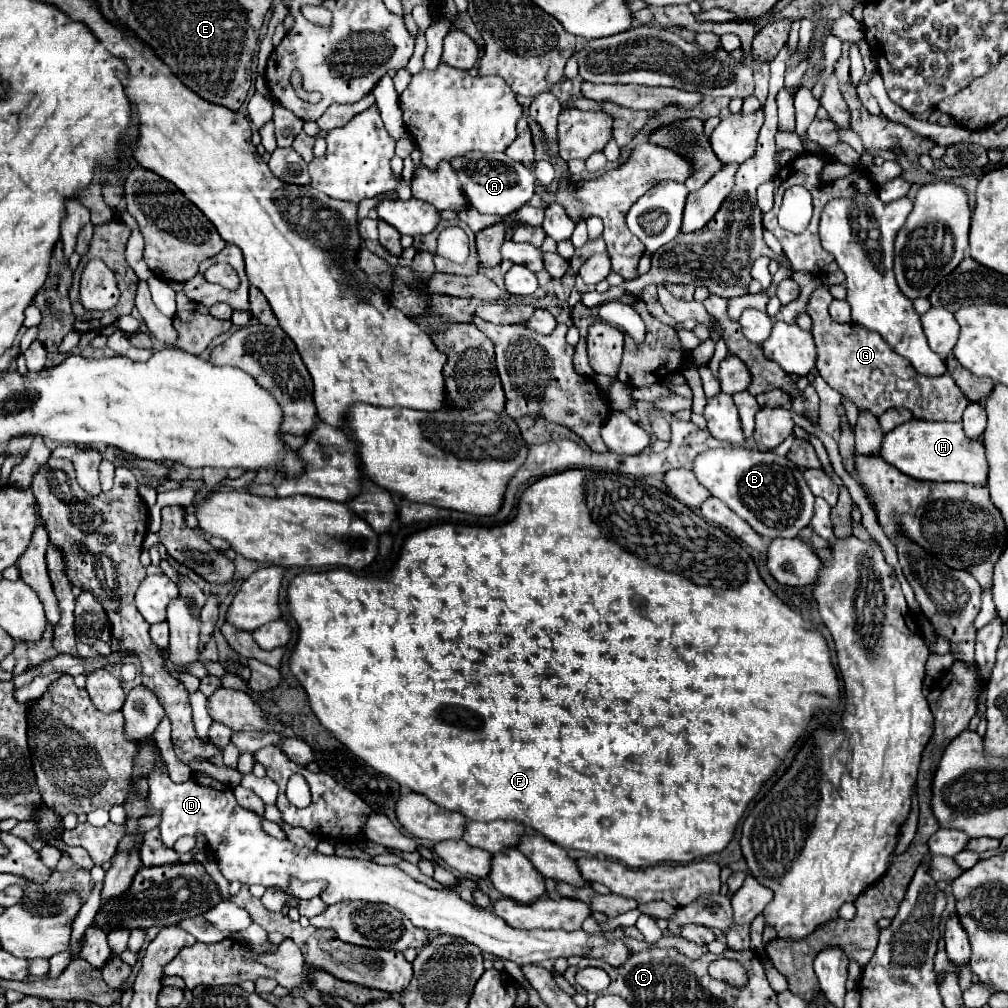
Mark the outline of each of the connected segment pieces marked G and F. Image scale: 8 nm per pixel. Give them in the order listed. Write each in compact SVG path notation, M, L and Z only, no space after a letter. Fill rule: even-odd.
M820 285L808 301L806 313L812 317L812 335L816 341L816 369L820 377L838 393L850 397L858 409L868 409L876 417L890 407L904 407L916 419L926 421L954 421L962 419L968 399L962 395L954 379L946 373L940 377L920 377L914 375L914 369L906 359L894 355L886 341L874 331L866 331L854 323L842 325L834 323L828 315L828 305L832 295L824 285Z
M566 469L548 477L542 477L534 481L530 487L524 489L524 495L518 501L516 517L504 525L496 527L477 527L476 525L465 525L452 522L441 522L426 529L420 529L404 539L404 545L400 549L398 559L384 575L356 575L348 569L328 569L328 571L306 571L292 579L288 585L288 609L290 617L298 625L298 641L290 655L288 667L290 673L296 677L296 681L304 687L310 709L314 711L320 725L324 725L342 745L346 745L356 757L360 757L364 763L374 767L378 773L394 779L398 785L408 787L410 791L422 793L428 799L432 799L436 805L458 811L470 821L494 821L494 819L512 819L528 829L538 831L552 843L566 847L566 849L580 849L590 855L604 853L610 859L618 859L626 863L628 867L648 867L658 863L688 863L702 855L718 853L722 851L736 829L736 823L744 815L746 805L756 797L762 783L776 771L788 749L796 743L796 739L804 733L806 723L816 713L816 709L838 709L840 699L840 687L838 677L830 661L828 645L822 637L822 633L808 621L804 621L796 611L792 611L788 605L784 605L760 579L758 569L752 561L752 557L722 529L706 523L702 517L698 517L692 509L682 505L672 495L648 485L642 479L628 479L620 473L604 473L604 471L592 471L592 469Z

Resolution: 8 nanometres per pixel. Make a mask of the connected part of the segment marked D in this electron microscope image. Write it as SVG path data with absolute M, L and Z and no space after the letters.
M164 761L156 763L156 767L152 769L152 773L148 775L148 783L150 783L150 795L146 799L146 815L152 815L156 811L162 811L160 815L160 835L166 847L172 847L180 837L184 835L192 835L196 837L196 833L202 833L206 839L206 851L210 853L210 857L216 861L220 873L226 877L228 883L232 881L240 881L242 885L264 885L264 887L272 887L278 885L282 889L290 887L292 879L298 881L326 881L326 889L320 893L320 899L326 905L332 903L340 903L346 899L360 899L360 901L372 901L372 903L388 903L396 909L400 909L416 927L424 927L432 933L446 933L452 937L462 937L468 943L480 947L486 953L492 953L500 959L508 959L522 965L538 965L544 959L556 959L560 955L570 957L570 955L586 955L586 957L602 957L606 959L610 965L620 965L622 961L628 959L630 951L626 949L624 943L620 941L608 941L604 937L590 937L586 935L582 929L580 931L518 931L514 927L510 927L508 923L504 923L490 907L476 907L468 901L464 901L456 891L438 891L438 889L430 889L424 883L408 877L404 871L400 871L398 867L384 867L378 865L374 861L360 861L360 859L348 859L348 857L336 857L336 855L320 855L312 849L298 849L294 843L290 841L278 841L274 837L270 837L264 829L262 829L262 817L250 809L244 809L236 803L232 787L218 783L216 779L212 779L206 773L192 773L192 779L188 779L182 785L176 785L170 781L168 777L168 767Z

